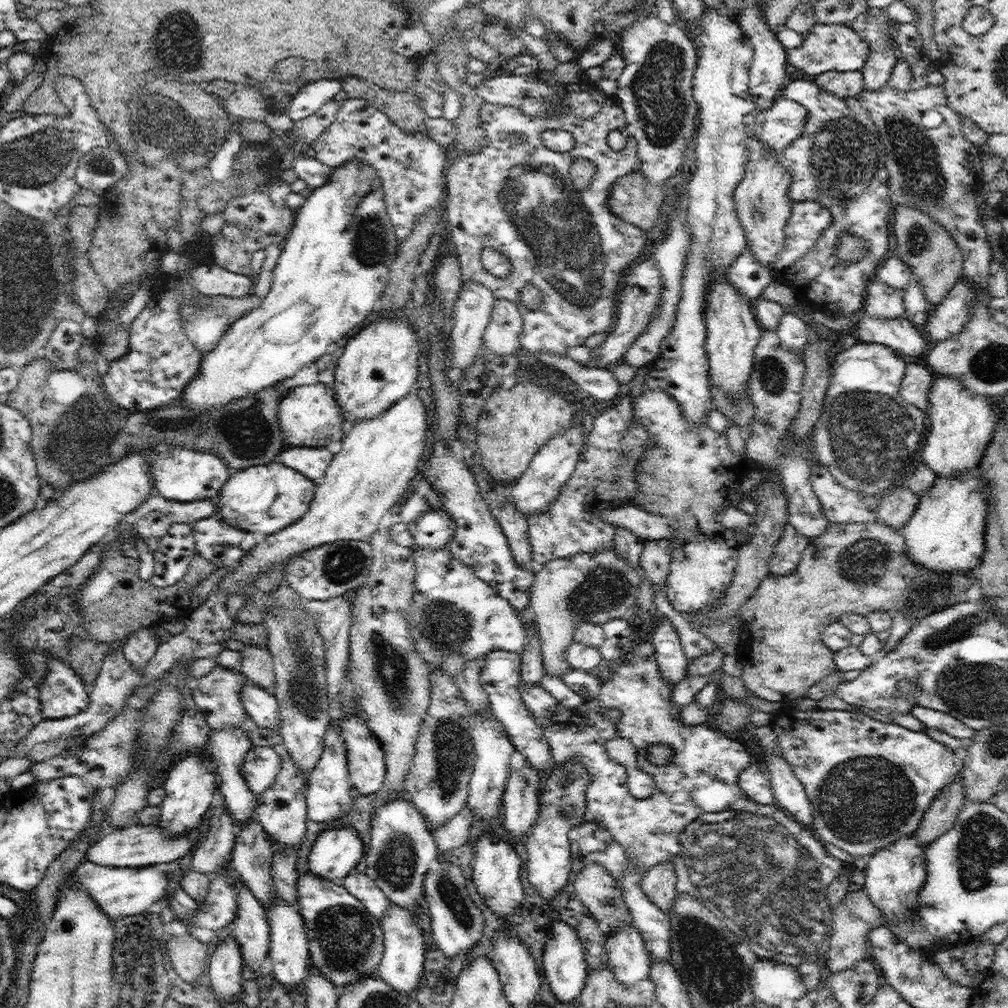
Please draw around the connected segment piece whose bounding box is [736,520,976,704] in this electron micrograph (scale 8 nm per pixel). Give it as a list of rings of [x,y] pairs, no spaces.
[[[878,520],[870,522],[832,523],[824,534],[810,539],[801,556],[798,568],[787,575],[768,575],[762,579],[754,594],[741,606],[742,622],[740,647],[736,656],[743,668],[741,679],[748,692],[757,698],[784,704],[807,697],[814,683],[838,670],[834,652],[821,639],[821,632],[841,614],[852,613],[866,617],[874,611],[892,615],[902,613],[912,624],[920,619],[920,612],[928,606],[939,611],[966,601],[966,589],[972,584],[975,573],[936,572],[915,564],[905,552],[905,538],[900,530],[894,530]]]

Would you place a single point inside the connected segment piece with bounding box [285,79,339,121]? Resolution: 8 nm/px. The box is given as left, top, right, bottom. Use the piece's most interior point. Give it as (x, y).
(310, 98)

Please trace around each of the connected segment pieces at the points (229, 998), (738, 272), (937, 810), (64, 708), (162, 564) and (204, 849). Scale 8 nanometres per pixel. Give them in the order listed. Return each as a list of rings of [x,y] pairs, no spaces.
[[[231,935],[220,941],[211,956],[208,974],[211,989],[225,1006],[242,998],[244,966],[245,960],[236,937]]]
[[[750,246],[738,255],[738,259],[727,269],[730,283],[743,296],[748,304],[753,305],[762,296],[764,289],[774,280],[772,268],[764,267],[756,261]]]
[[[958,773],[954,782],[948,783],[940,790],[937,798],[930,803],[928,810],[923,814],[921,825],[914,832],[922,849],[954,826],[966,801],[962,781],[962,773]]]
[[[50,657],[43,681],[37,686],[44,719],[64,719],[88,709],[89,690],[68,660]]]
[[[174,523],[153,551],[153,575],[149,581],[158,588],[176,584],[187,573],[190,559],[196,554],[192,524]]]
[[[217,795],[212,807],[214,814],[210,818],[210,828],[206,836],[200,839],[190,865],[191,870],[208,876],[214,876],[228,866],[229,856],[241,829],[233,823],[224,798]]]

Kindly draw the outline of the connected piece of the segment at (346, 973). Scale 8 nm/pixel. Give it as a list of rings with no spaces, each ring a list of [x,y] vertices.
[[[307,872],[298,877],[296,888],[312,966],[332,981],[338,990],[359,981],[359,978],[377,974],[384,950],[380,920],[338,881],[332,882]]]

